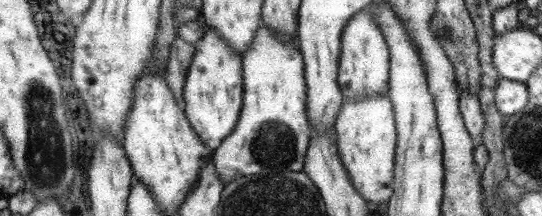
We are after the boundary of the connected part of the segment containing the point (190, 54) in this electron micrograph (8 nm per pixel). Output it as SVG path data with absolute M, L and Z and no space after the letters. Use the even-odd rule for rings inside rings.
M178 35L171 44L170 58L167 62L164 80L171 93L176 97L175 102L179 108L185 108L184 85L188 74L191 60L196 54L195 45L183 41Z

